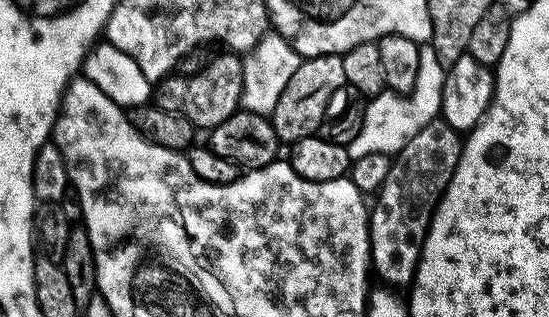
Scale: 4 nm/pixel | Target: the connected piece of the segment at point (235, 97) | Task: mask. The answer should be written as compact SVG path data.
M222 53L210 60L202 71L195 75L172 73L154 88L154 106L174 115L183 115L196 128L212 129L233 117L241 107L243 89L243 61L238 54Z

